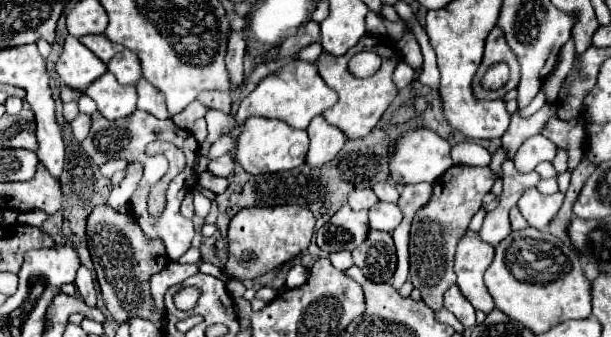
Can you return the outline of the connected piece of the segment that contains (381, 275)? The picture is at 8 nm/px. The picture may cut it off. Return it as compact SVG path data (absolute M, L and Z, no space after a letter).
M370 230L360 248L352 252L354 264L372 282L390 282L396 270L396 248L390 232Z

